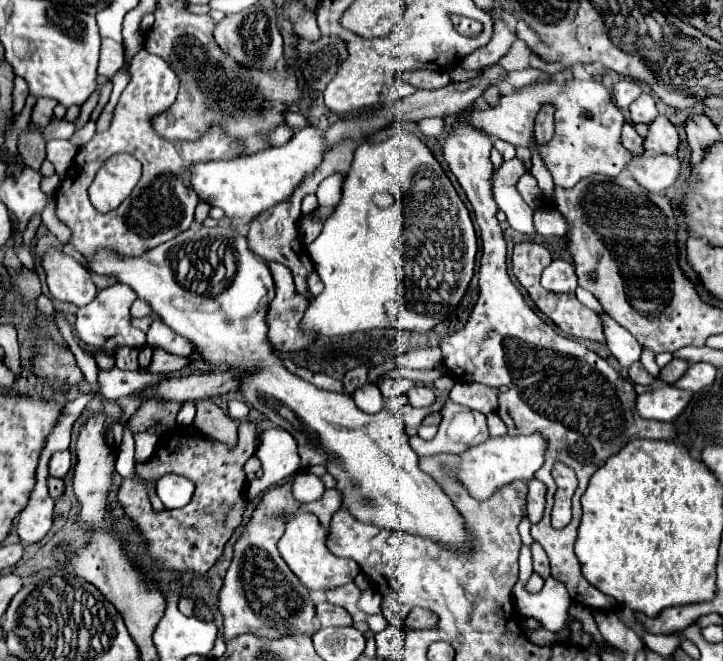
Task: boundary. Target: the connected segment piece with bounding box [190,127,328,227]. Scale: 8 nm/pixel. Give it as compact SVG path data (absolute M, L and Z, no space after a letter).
M306 127L300 129L282 147L270 147L232 161L210 161L192 165L190 185L202 201L210 203L212 207L222 207L226 211L226 217L234 221L234 227L238 227L252 223L266 209L278 203L286 203L294 195L294 189L298 189L298 185L308 175L316 173L326 151L326 131L320 127Z

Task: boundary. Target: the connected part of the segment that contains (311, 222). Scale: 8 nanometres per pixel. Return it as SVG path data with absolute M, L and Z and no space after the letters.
M308 213L304 215L304 221L302 221L302 239L306 245L310 245L322 231L322 223L316 223L316 215L314 213Z

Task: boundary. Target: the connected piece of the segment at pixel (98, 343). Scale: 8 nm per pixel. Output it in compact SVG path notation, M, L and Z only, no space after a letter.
M120 282L100 290L90 305L82 307L76 313L74 331L76 331L78 339L86 345L92 345L92 349L106 349L106 351L112 351L118 345L130 345L130 347L146 345L146 335L140 329L134 329L130 325L130 319L132 319L130 305L136 299L136 293L128 285Z

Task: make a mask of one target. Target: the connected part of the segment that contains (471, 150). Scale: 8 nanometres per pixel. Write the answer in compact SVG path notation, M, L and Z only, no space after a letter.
M458 123L456 131L444 141L444 159L472 203L480 227L482 259L478 301L472 307L464 327L440 341L442 363L456 381L476 381L492 389L508 387L498 393L496 413L506 423L510 433L530 435L534 431L542 431L546 435L550 443L546 465L536 471L534 477L548 485L548 509L552 505L552 483L548 483L550 479L544 477L544 471L550 471L554 463L564 463L570 469L576 469L580 487L574 495L574 517L570 525L564 529L554 529L550 525L550 511L544 511L540 523L532 525L532 537L548 553L552 577L566 585L572 601L590 609L612 609L616 607L616 601L584 579L574 555L576 527L582 515L580 497L586 491L590 477L606 463L608 457L616 455L624 447L626 439L674 439L678 431L672 423L646 421L638 417L634 409L636 393L632 383L620 377L602 357L588 351L588 347L580 341L556 335L556 331L532 311L522 293L510 281L506 269L506 241L496 219L498 207L490 189L490 177L494 171L490 163L490 149L492 143L488 135L478 133L466 123Z

